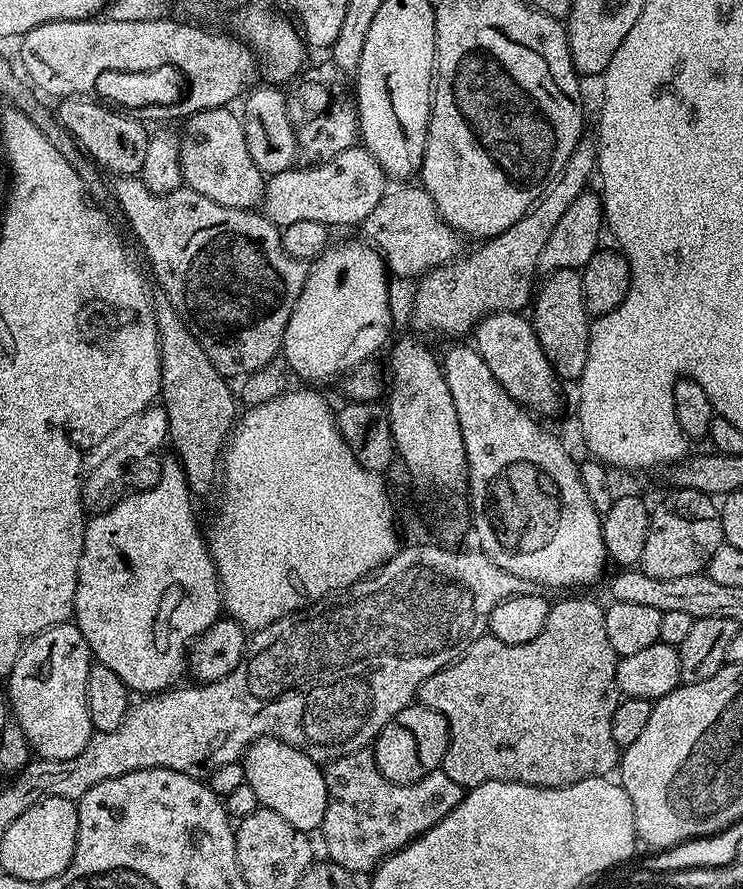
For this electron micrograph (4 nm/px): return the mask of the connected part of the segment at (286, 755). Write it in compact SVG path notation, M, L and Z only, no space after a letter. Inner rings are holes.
M264 736L248 745L242 763L244 783L254 790L254 794L258 794L260 807L274 810L274 814L282 814L282 818L286 818L286 822L290 822L290 826L299 832L312 834L319 829L326 814L328 795L324 768L317 761L286 742Z

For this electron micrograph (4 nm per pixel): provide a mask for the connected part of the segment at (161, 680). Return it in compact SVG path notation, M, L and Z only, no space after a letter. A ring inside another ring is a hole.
M169 458L161 463L158 468L158 479L145 492L133 490L110 510L97 512L84 525L84 545L82 546L82 558L78 566L78 582L76 583L76 593L72 603L74 613L74 623L78 630L82 630L82 638L86 638L88 648L92 651L95 663L106 666L122 678L122 682L133 693L136 694L159 694L171 689L177 683L180 675L186 672L186 657L190 652L190 645L197 636L208 629L211 624L215 624L222 616L222 593L220 591L220 578L216 575L216 563L212 561L212 553L208 550L208 541L205 533L200 532L196 525L196 512L192 509L194 494L188 488L188 483L184 477L184 469L180 466L180 461Z

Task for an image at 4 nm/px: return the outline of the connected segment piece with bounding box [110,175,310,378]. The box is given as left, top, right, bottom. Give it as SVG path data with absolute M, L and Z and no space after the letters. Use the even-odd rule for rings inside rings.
M139 175L118 176L111 182L113 184L110 184L110 196L116 199L116 204L120 207L120 212L124 215L125 222L132 227L132 232L136 235L137 242L144 247L144 256L148 259L148 264L152 267L152 272L156 275L157 282L160 283L159 291L171 302L174 310L178 310L182 322L186 322L190 334L194 334L194 338L198 338L198 346L202 346L202 350L206 350L206 358L210 358L213 366L226 378L233 378L232 376L245 378L251 375L252 372L262 370L272 364L281 355L284 347L284 335L286 334L286 322L290 322L290 314L302 294L302 286L306 282L310 271L309 265L305 261L286 254L286 250L280 241L281 229L277 224L259 211L222 206L218 202L206 198L206 194L198 194L198 190L187 186L175 188L173 192L151 192L140 181Z

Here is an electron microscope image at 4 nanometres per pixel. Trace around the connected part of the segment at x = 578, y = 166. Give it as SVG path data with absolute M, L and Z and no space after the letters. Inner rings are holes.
M581 142L577 144L575 150L566 158L566 166L558 170L558 174L548 183L543 196L532 206L532 210L526 213L514 226L510 226L502 234L485 239L481 248L474 252L461 255L452 260L449 264L439 264L437 268L431 268L419 277L416 288L416 297L412 300L412 324L417 328L415 331L421 337L428 336L456 336L452 338L464 338L473 331L476 323L482 317L489 316L492 312L520 312L529 307L534 296L534 285L538 280L540 272L540 255L542 250L546 250L546 242L550 239L550 230L558 226L562 214L566 214L566 209L593 183L598 172L598 148L595 143L587 144Z

